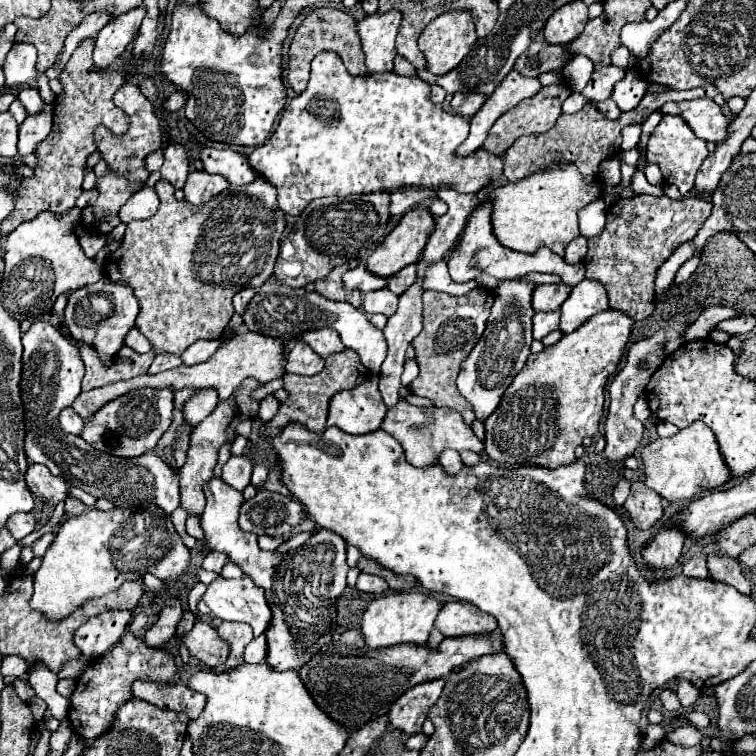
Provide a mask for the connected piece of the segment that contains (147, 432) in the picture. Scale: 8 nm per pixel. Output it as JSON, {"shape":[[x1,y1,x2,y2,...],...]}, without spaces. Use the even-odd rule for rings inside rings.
{"shape":[[134,389,102,405,90,421,84,425,82,439,88,441,94,449,106,451,118,457,140,457,148,451,154,451,158,439,172,423,174,409,174,391,172,389],[148,401,148,403,146,403]]}

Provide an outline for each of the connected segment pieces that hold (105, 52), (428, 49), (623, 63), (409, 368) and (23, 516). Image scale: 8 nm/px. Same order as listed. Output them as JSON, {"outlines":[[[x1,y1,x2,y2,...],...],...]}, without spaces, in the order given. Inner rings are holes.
{"outlines":[[[144,3,140,9,132,9,132,13,122,13,120,17,110,19,104,29,100,29,94,47,94,65,98,69,110,67,128,47,130,41,138,35,138,27,146,15]],[[450,11,450,13,444,13,444,15,436,17,422,31,422,35,418,39,418,49,426,57,426,69,434,75,444,75,444,73,450,73,456,65,460,65,460,61,470,53,476,39,478,37,476,37,472,17,466,11]],[[620,45,620,49,616,49,616,53,612,53,612,65,620,67,620,69,628,69,628,49,624,45]],[[412,359,412,361,408,361,408,363,404,365,402,385,410,385,410,383,416,379,416,375,418,375,418,363,416,363,416,359]],[[16,513,8,519,6,529,12,533,12,537,18,541,22,537,26,537,28,533,32,533,36,527,36,519,32,513]]]}

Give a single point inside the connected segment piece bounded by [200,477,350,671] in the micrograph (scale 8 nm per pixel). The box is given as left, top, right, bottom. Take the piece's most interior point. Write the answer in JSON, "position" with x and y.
{"position":[306,582]}

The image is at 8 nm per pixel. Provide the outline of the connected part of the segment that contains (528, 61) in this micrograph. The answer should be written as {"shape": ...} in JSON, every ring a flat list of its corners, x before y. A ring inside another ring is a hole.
{"shape":[[532,33,532,45,516,59,514,69,524,77,538,77,544,71,562,69,564,63,562,47,552,47,546,43,544,33]]}

